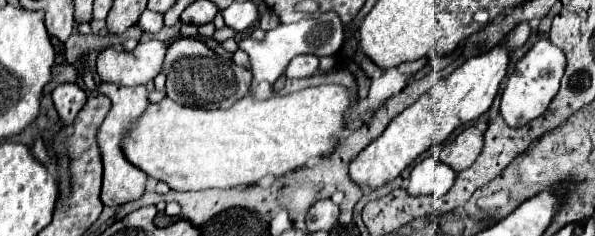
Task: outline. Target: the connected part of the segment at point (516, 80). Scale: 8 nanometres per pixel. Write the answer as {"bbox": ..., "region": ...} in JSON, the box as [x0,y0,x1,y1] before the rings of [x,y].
{"bbox":[501,39,565,127],"region":[[[539,39],[525,57],[515,65],[515,73],[509,77],[501,95],[501,117],[509,127],[521,127],[541,117],[549,107],[551,99],[559,91],[559,83],[565,71],[565,55],[549,39]]]}

